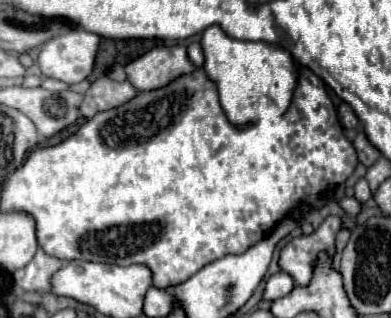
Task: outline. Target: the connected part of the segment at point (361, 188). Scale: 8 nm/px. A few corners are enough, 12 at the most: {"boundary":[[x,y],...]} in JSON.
{"boundary":[[364,178],[356,182],[354,196],[362,204],[372,196]]}

